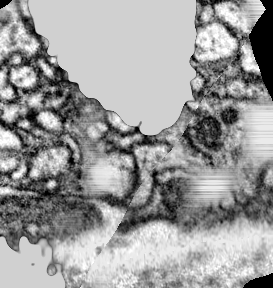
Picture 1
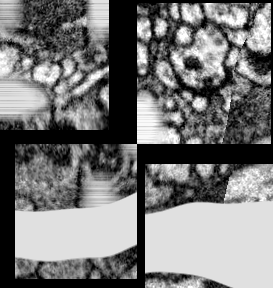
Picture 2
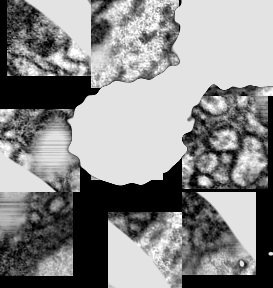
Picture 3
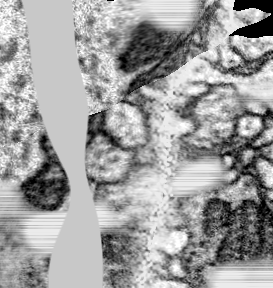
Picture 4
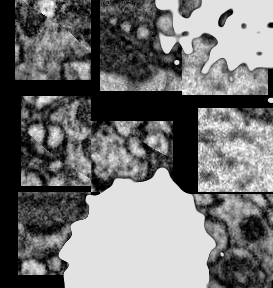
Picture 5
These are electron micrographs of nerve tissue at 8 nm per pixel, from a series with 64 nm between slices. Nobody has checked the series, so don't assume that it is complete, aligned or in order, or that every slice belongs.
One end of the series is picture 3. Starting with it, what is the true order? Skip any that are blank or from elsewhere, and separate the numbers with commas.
3, 2, 5, 4, 1

